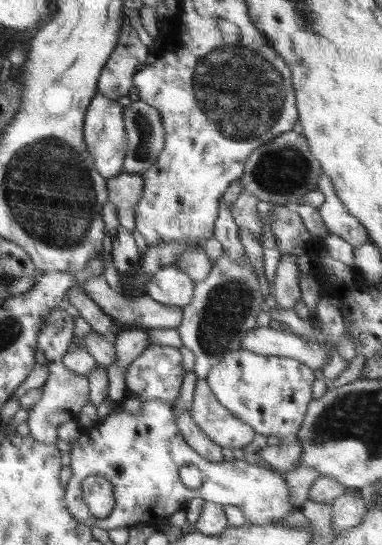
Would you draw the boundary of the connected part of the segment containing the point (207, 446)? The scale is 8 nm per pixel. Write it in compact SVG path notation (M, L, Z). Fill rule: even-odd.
M180 409L175 414L176 424L180 429L181 436L185 443L198 453L201 457L221 463L225 461L223 454L221 454L221 447L209 440L209 437L199 429L195 422L191 419L190 409Z

